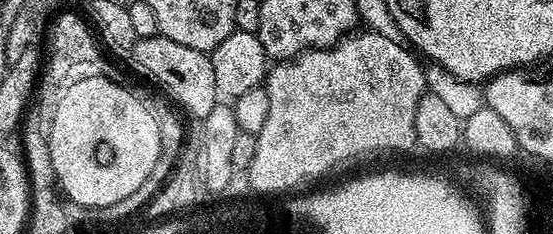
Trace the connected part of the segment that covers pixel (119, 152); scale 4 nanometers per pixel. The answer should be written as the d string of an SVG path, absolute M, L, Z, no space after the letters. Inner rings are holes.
M102 75L91 79L79 79L79 83L75 83L75 87L67 87L67 91L63 91L63 95L57 99L53 121L49 125L49 154L51 155L53 174L57 177L57 184L68 200L74 201L77 205L84 205L86 210L89 211L93 211L93 209L108 210L110 207L118 206L120 201L125 200L127 196L135 195L135 191L139 191L143 179L147 179L147 175L151 175L151 171L161 154L159 123L157 122L156 112L152 108L148 109L131 90L124 89L119 82L108 81L107 78L108 76Z

